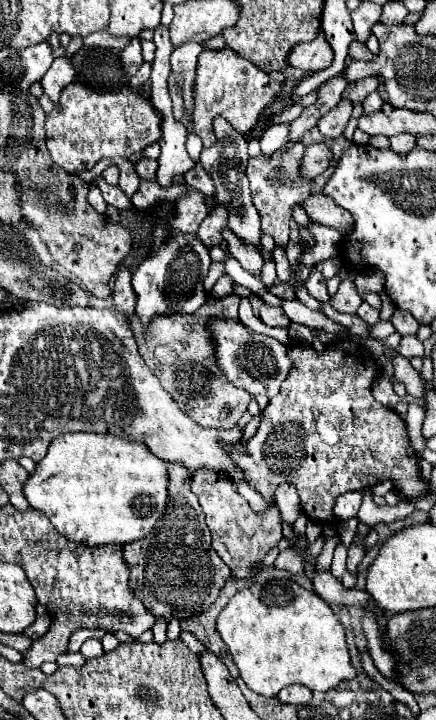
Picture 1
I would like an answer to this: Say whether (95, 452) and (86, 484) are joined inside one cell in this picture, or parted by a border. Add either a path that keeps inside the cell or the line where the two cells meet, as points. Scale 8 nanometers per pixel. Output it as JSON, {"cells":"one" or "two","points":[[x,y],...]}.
{"cells":"one","points":[[91,467]]}

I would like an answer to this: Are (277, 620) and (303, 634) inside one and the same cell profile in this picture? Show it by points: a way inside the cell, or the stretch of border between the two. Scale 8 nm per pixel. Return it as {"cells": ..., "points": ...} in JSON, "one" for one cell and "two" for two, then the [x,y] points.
{"cells":"one","points":[[289,631]]}

